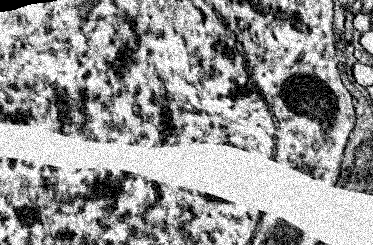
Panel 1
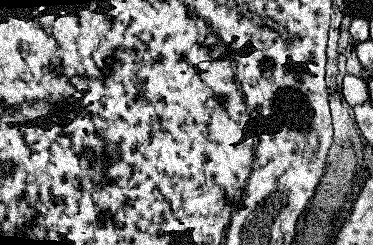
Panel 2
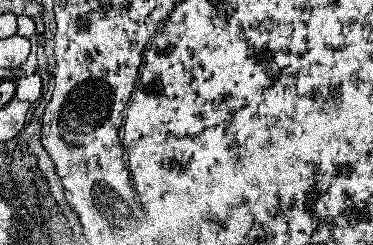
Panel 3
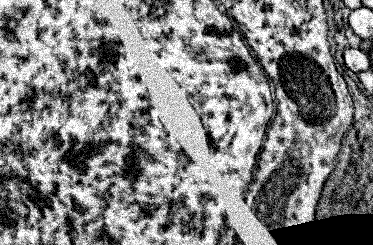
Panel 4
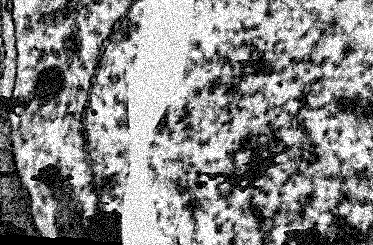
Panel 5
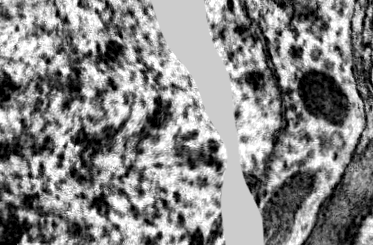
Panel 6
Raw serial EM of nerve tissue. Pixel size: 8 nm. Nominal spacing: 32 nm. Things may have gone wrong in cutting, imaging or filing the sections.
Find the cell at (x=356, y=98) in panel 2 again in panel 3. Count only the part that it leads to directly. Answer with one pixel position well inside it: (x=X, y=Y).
(x=28, y=90)

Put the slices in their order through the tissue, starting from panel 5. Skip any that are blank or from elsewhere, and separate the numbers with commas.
5, 2, 6, 1, 3, 4

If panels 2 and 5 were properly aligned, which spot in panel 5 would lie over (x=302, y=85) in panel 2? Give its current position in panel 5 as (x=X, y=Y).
(x=39, y=61)

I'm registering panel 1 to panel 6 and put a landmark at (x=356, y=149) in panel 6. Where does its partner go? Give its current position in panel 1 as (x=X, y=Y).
(x=346, y=145)

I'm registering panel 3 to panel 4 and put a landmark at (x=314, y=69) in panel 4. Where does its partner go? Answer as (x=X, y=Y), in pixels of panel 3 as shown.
(x=75, y=96)

